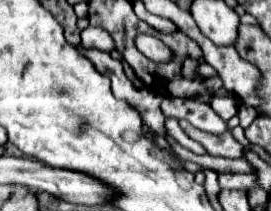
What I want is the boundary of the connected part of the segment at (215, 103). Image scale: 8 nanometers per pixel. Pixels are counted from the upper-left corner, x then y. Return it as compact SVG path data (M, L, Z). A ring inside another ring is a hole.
M212 96L212 108L224 118L230 120L234 114L238 114L238 98L232 96Z

